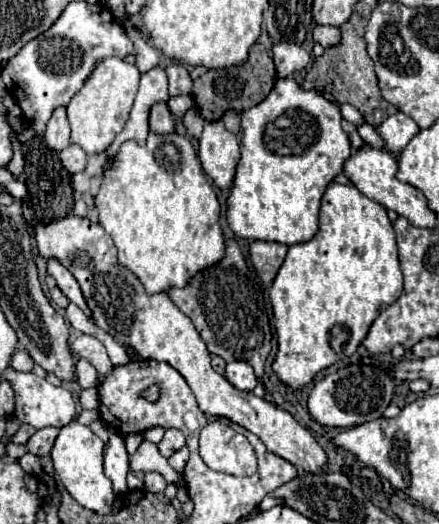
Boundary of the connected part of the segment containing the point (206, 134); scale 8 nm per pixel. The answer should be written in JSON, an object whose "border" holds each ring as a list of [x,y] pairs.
{"border":[[[221,120],[205,122],[203,136],[199,140],[199,160],[215,186],[223,190],[231,188],[235,166],[239,162],[239,140],[223,126]]]}

